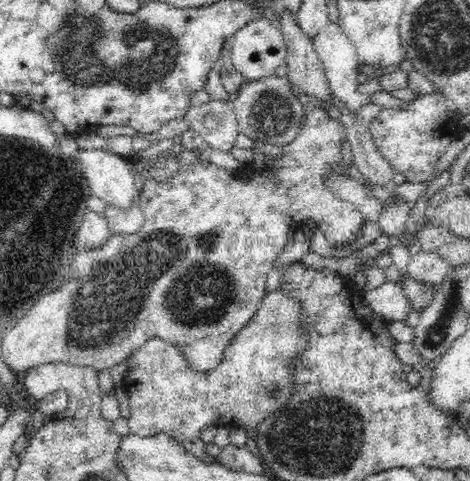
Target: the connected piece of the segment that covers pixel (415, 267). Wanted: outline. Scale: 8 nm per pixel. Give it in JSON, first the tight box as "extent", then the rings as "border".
{"extent":[408,251,449,286],"border":[[[420,251],[410,256],[408,264],[408,276],[422,285],[438,286],[448,274],[449,263],[440,255],[426,251]]]}

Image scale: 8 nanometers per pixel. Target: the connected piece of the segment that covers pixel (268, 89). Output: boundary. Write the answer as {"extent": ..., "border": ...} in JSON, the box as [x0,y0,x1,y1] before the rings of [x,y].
{"extent":[232,75,306,147],"border":[[[275,75],[245,82],[232,96],[240,132],[256,143],[270,143],[280,147],[290,144],[302,130],[302,122],[306,118],[306,105],[300,104],[301,99],[294,95],[292,86],[288,77]]]}

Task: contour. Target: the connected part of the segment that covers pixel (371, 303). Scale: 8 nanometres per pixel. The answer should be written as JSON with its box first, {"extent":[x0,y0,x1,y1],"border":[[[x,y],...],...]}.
{"extent":[361,282,412,322],"border":[[[385,282],[380,287],[361,292],[362,299],[374,313],[384,317],[387,322],[404,321],[412,312],[406,289],[402,284]]]}

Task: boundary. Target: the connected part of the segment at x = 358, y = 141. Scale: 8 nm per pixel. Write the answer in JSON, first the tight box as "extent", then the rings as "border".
{"extent":[332,95,395,186],"border":[[[332,95],[332,103],[341,111],[341,119],[346,136],[351,144],[353,164],[362,173],[362,176],[378,186],[391,186],[395,172],[390,163],[378,152],[368,125],[359,114],[353,114]]]}

